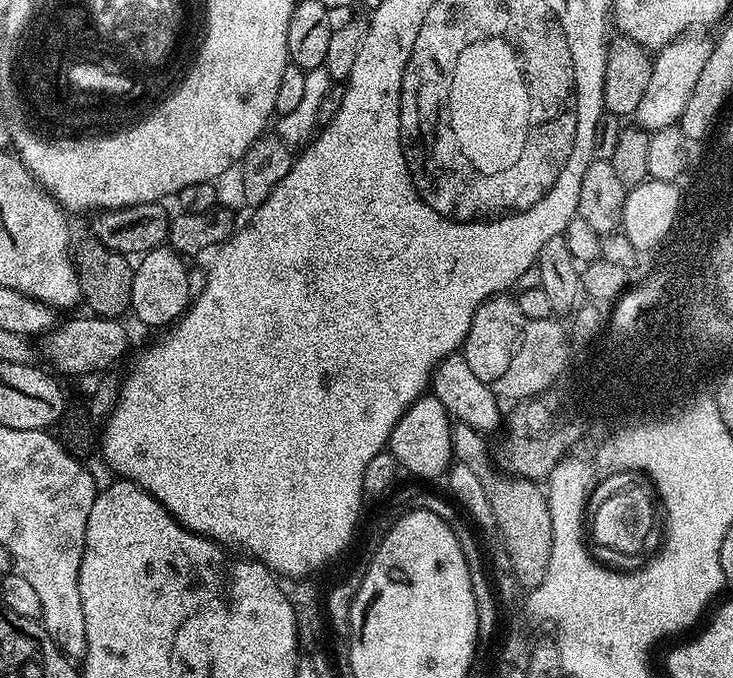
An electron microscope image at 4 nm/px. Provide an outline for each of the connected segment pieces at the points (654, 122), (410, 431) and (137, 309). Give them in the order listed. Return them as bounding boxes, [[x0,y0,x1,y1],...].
[[634,30,713,134],[388,394,454,480],[130,246,194,329]]

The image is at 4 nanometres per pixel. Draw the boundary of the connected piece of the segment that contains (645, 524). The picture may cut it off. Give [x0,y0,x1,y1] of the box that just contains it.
[590,483,662,570]

